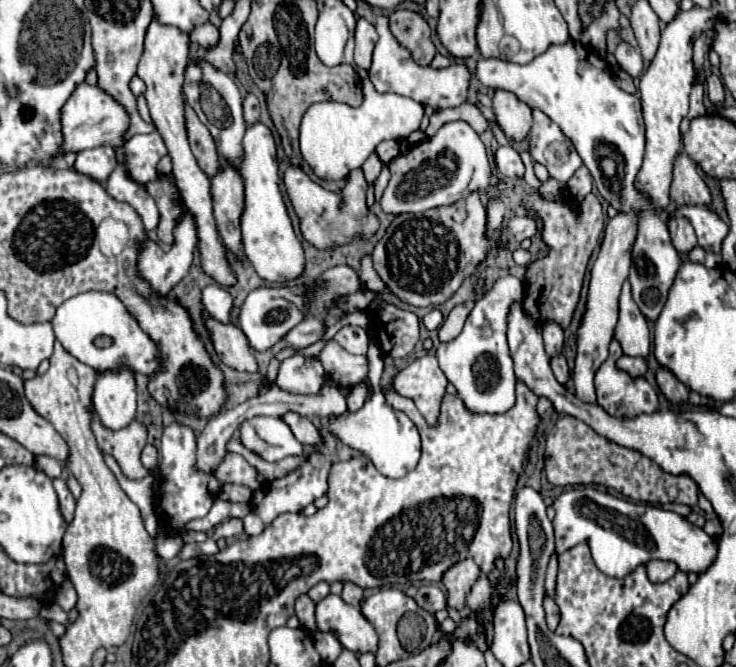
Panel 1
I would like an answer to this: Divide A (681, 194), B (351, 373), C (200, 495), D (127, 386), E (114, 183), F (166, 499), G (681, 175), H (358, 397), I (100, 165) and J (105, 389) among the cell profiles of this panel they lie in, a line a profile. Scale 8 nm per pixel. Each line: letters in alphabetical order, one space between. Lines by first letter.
A G
B
C F
D J
E
H
I

